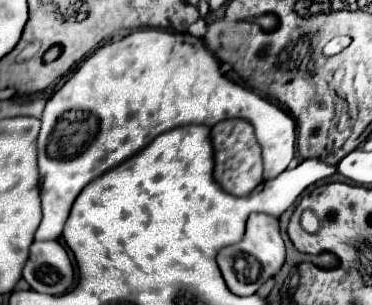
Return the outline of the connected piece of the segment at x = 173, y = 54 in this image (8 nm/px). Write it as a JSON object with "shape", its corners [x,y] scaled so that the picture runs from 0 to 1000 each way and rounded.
{"shape":[[[371,95],[339,115],[323,134],[290,141],[258,161],[215,226],[172,272],[161,298],[151,298],[113,377],[113,423],[102,449],[102,548],[108,548],[108,646],[113,721],[91,784],[161,784],[167,744],[183,718],[188,679],[210,633],[258,580],[285,567],[290,554],[323,541],[344,515],[382,495],[414,449],[441,430],[489,416],[489,410],[554,410],[575,416],[602,390],[667,390],[688,430],[688,456],[704,482],[710,521],[710,587],[737,587],[753,574],[790,515],[796,495],[796,430],[790,397],[774,370],[763,370],[747,344],[715,331],[694,305],[656,292],[624,266],[613,266],[591,239],[591,200],[554,161],[543,128],[516,115],[489,115],[473,102],[441,95]]]}

